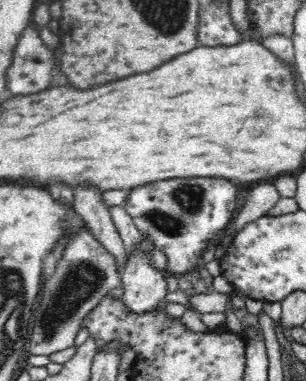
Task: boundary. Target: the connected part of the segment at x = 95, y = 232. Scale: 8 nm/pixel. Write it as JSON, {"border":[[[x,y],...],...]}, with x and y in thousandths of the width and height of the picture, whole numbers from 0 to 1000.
{"border":[[[324,493],[245,496],[239,549],[268,570],[281,601],[310,622],[356,667],[376,675],[376,693],[389,722],[399,719],[405,696],[418,688],[418,667],[402,646],[389,609],[369,588],[356,546],[330,525],[333,501]]]}

